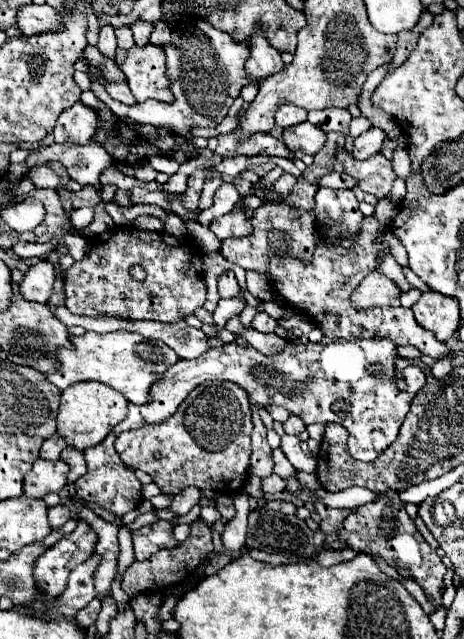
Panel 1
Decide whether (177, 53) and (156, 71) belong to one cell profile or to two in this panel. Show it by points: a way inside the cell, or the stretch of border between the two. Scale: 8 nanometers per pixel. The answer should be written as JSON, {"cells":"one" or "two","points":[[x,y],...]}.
{"cells":"two","points":[[137,103],[142,103],[149,99],[173,102],[173,94],[170,90],[166,74],[167,56],[163,47]]}

